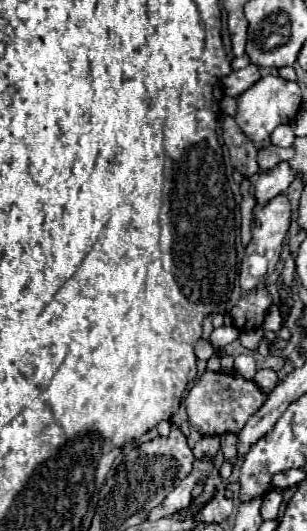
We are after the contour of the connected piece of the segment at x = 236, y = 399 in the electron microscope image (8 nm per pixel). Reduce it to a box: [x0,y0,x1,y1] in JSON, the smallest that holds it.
[185,371,267,437]

